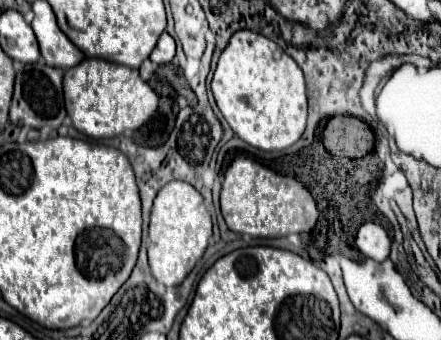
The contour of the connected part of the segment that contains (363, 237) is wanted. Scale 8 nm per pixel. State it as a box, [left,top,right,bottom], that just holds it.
[355,223,391,261]

